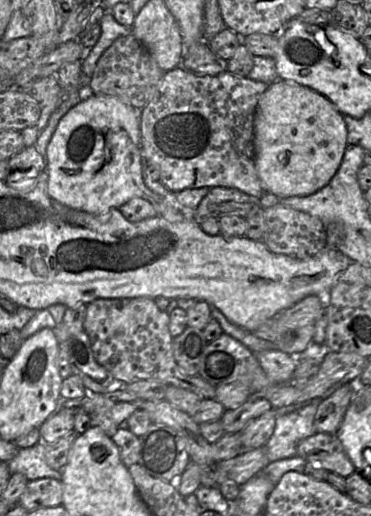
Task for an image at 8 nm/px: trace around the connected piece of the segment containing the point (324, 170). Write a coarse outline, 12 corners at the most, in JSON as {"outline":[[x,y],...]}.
{"outline":[[277,79],[254,118],[265,193],[309,196],[337,172],[343,114]]}

